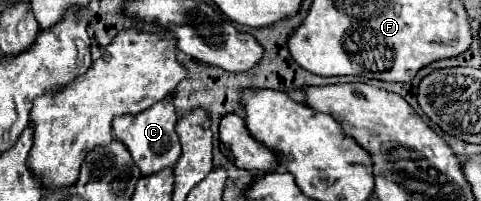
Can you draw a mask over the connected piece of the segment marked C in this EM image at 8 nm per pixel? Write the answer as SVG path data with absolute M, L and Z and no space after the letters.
M156 102L152 108L140 112L140 114L124 114L112 120L112 134L118 142L122 142L130 154L134 164L140 168L142 176L156 174L164 168L170 168L180 158L180 142L174 132L176 124L176 112L170 102Z

